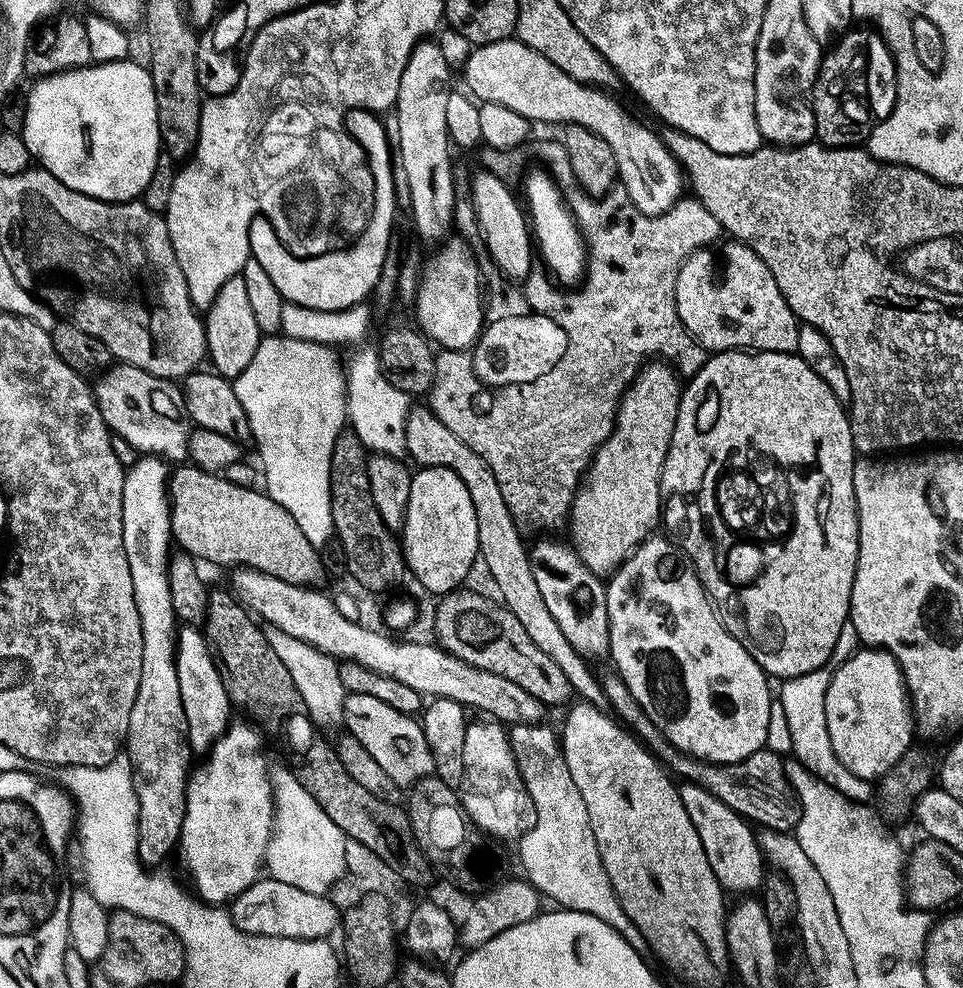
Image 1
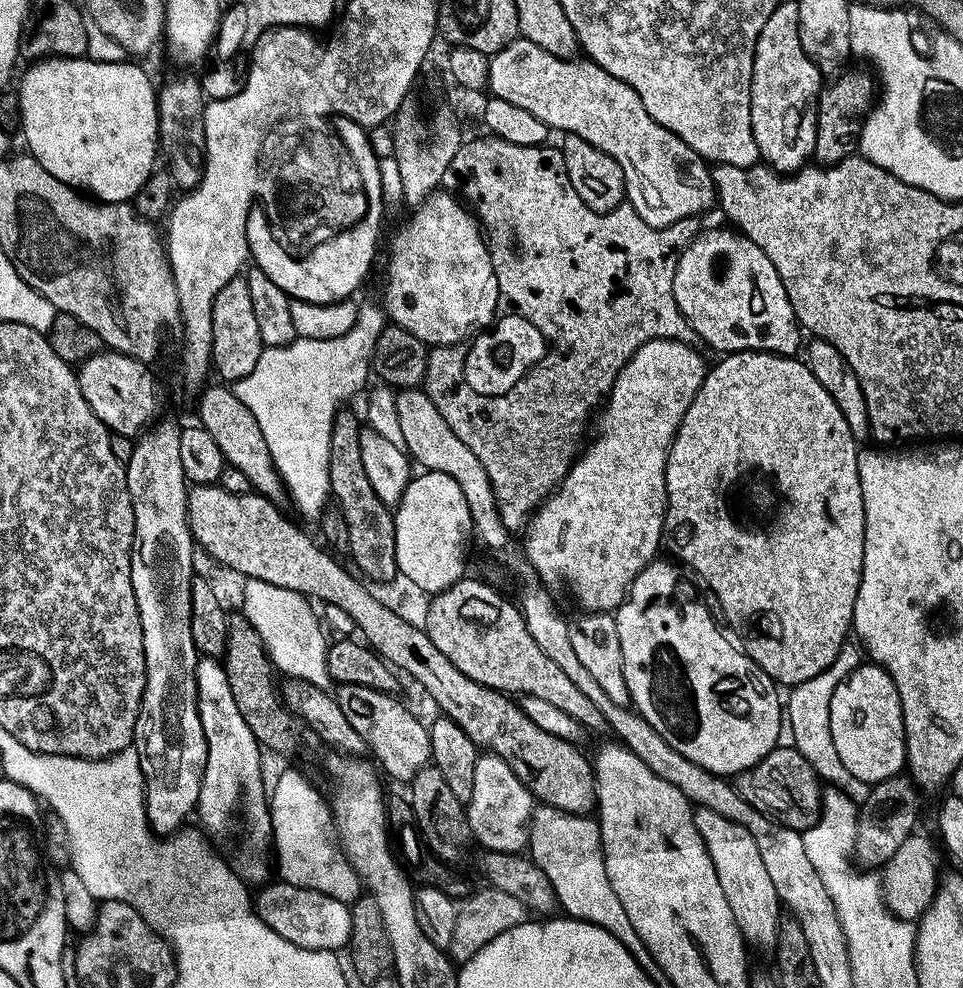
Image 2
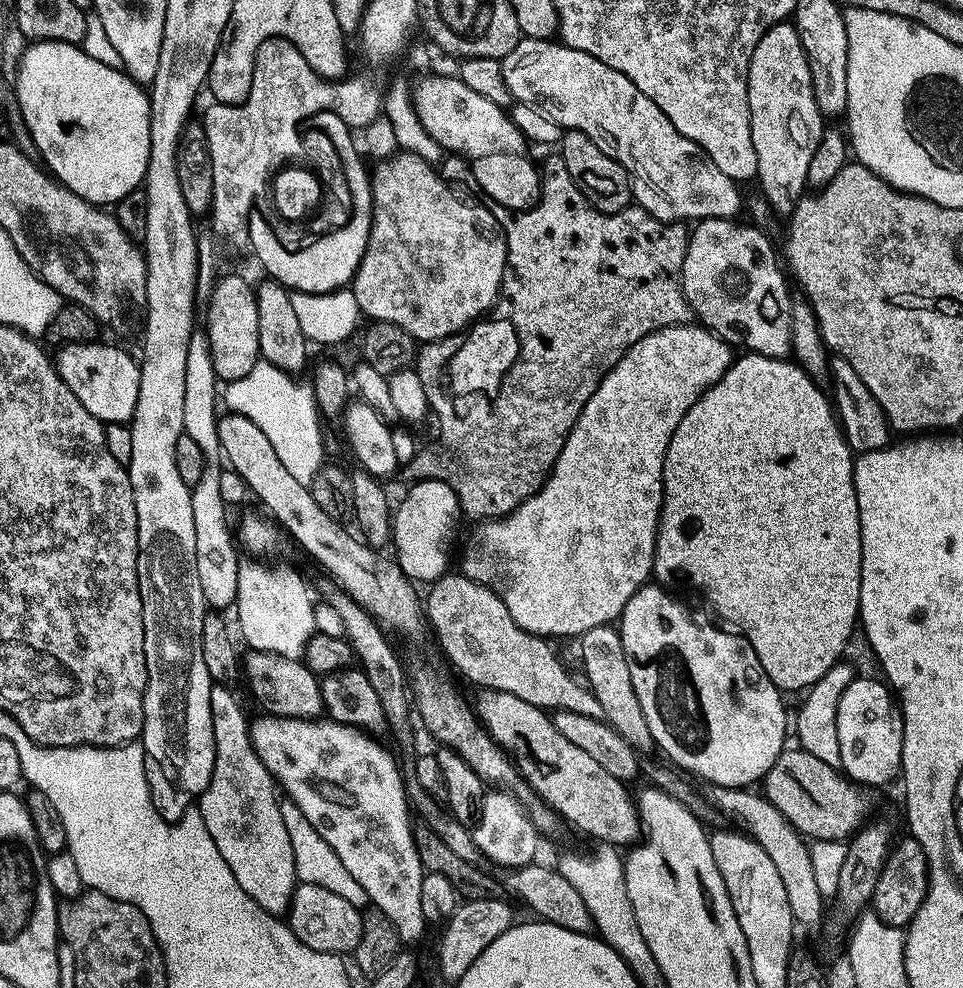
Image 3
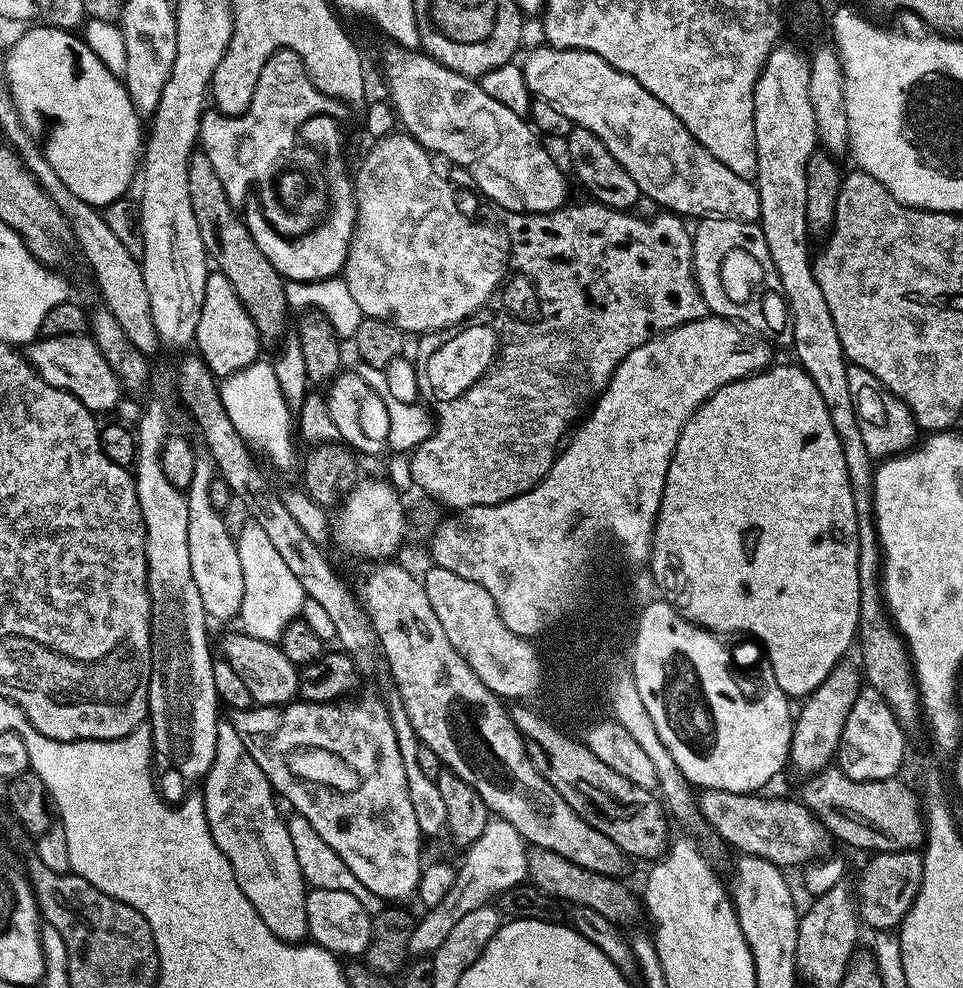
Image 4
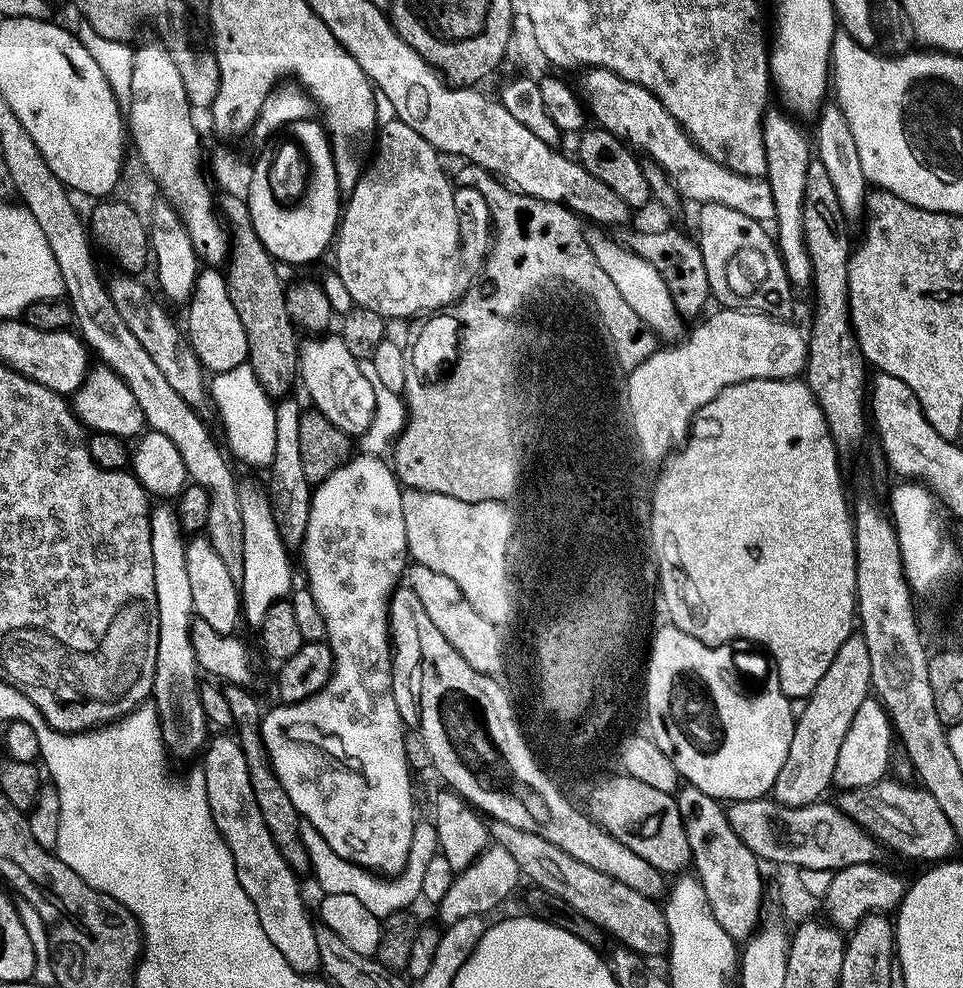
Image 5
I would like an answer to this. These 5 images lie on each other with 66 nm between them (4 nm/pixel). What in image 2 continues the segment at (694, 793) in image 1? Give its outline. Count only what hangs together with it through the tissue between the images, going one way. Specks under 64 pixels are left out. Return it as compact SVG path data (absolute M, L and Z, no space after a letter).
M697 807L694 815L706 850L714 862L714 870L718 870L718 882L722 882L722 890L726 890L726 902L730 902L730 910L734 910L740 933L753 949L775 949L780 941L782 903L753 835L746 826L724 818L714 810Z

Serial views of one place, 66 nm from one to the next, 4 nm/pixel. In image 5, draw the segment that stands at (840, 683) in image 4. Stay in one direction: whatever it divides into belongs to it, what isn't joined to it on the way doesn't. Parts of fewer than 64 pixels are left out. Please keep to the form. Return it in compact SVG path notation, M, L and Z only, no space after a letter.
M854 632L838 652L830 669L818 686L812 691L805 703L804 712L801 711L795 728L794 740L790 746L790 755L786 760L786 766L778 776L772 791L773 801L784 808L802 808L821 801L828 788L833 785L834 770L837 769L838 753L842 748L842 742L849 732L858 710L864 705L872 694L873 670L870 663L870 650L864 640L863 633Z

